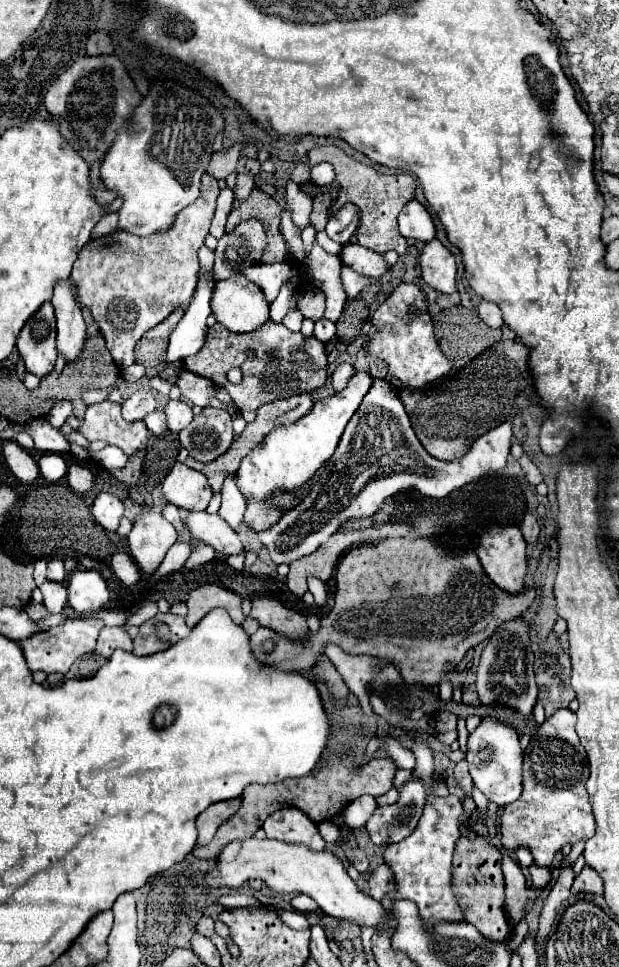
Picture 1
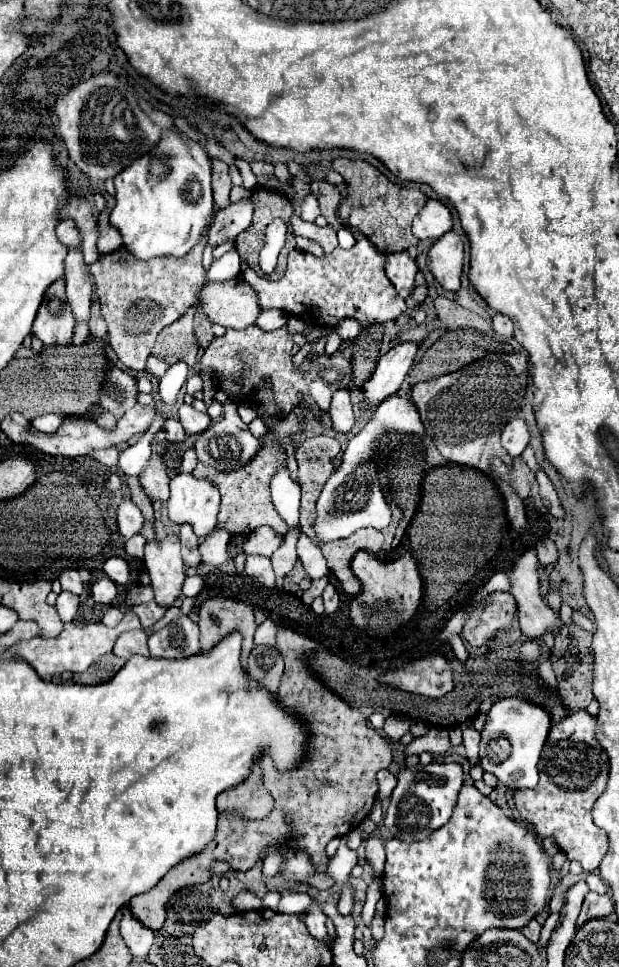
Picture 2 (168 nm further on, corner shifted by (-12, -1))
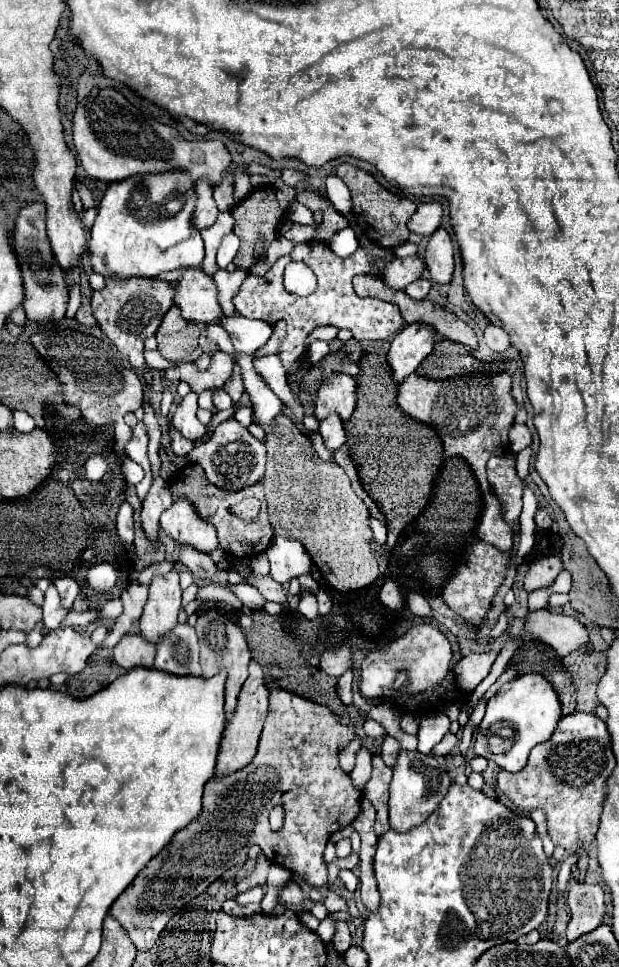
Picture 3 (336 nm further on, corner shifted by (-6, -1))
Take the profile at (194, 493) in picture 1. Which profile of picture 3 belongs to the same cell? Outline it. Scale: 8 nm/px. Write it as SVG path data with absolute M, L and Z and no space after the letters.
M186 497L176 499L172 507L162 513L160 527L176 543L188 543L198 551L210 553L212 549L218 547L218 539L212 523L204 521L198 515L198 511L194 511L194 505Z

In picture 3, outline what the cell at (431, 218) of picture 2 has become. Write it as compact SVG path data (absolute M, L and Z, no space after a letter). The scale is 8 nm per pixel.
M438 201L420 203L416 213L408 221L408 229L412 233L430 237L440 227L440 221L442 221L442 205Z

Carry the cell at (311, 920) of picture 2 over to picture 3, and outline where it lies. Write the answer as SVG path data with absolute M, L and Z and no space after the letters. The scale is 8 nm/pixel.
M290 879L284 889L280 891L280 899L286 903L286 905L294 905L300 913L304 911L304 905L306 905L306 895L302 893L302 889L298 887L298 883L294 879Z

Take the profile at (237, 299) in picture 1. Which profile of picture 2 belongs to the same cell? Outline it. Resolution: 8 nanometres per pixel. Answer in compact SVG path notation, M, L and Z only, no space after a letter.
M242 277L224 283L204 283L198 293L198 307L204 315L226 329L246 329L256 323L260 305L256 293Z

